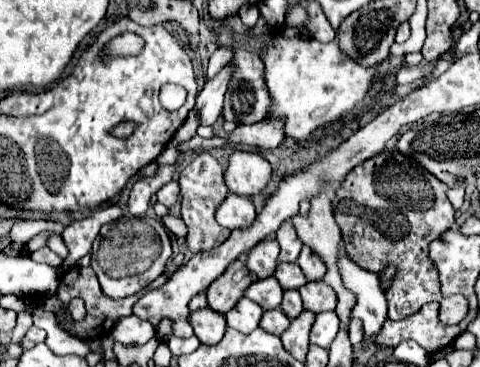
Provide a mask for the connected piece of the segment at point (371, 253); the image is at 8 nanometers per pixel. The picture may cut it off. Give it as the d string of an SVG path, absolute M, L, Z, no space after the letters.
M384 150L378 156L364 160L362 164L354 166L348 172L348 176L356 176L356 178L346 178L340 190L336 190L336 196L332 200L334 220L342 230L344 250L352 262L356 262L358 266L370 272L382 272L386 266L396 268L394 280L390 282L390 288L386 290L386 298L390 304L388 318L402 320L418 312L418 308L422 308L426 302L442 300L438 270L428 256L428 246L430 242L438 240L442 232L454 226L454 208L446 198L448 186L442 184L438 178L434 178L430 172L426 172L426 168L422 168L416 160L402 156L398 150Z

